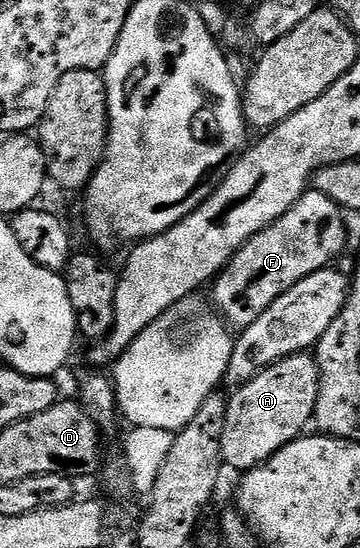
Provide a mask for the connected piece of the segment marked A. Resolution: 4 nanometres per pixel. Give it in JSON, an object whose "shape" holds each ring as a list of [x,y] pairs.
{"shape":[[[310,353],[294,354],[253,376],[227,398],[225,428],[221,432],[224,467],[246,472],[267,462],[285,444],[312,425],[319,391],[319,366]]]}

